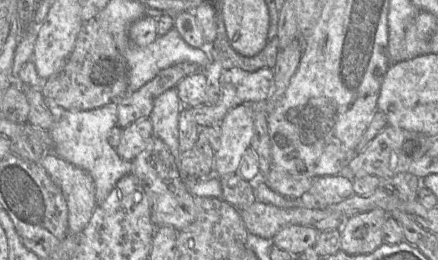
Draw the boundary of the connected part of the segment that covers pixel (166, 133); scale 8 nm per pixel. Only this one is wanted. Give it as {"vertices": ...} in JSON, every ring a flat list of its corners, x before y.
{"vertices":[[175,88,158,96,153,105,149,119,152,123,153,136,161,139,169,148,180,169,181,151,179,149,178,118,182,104]]}

